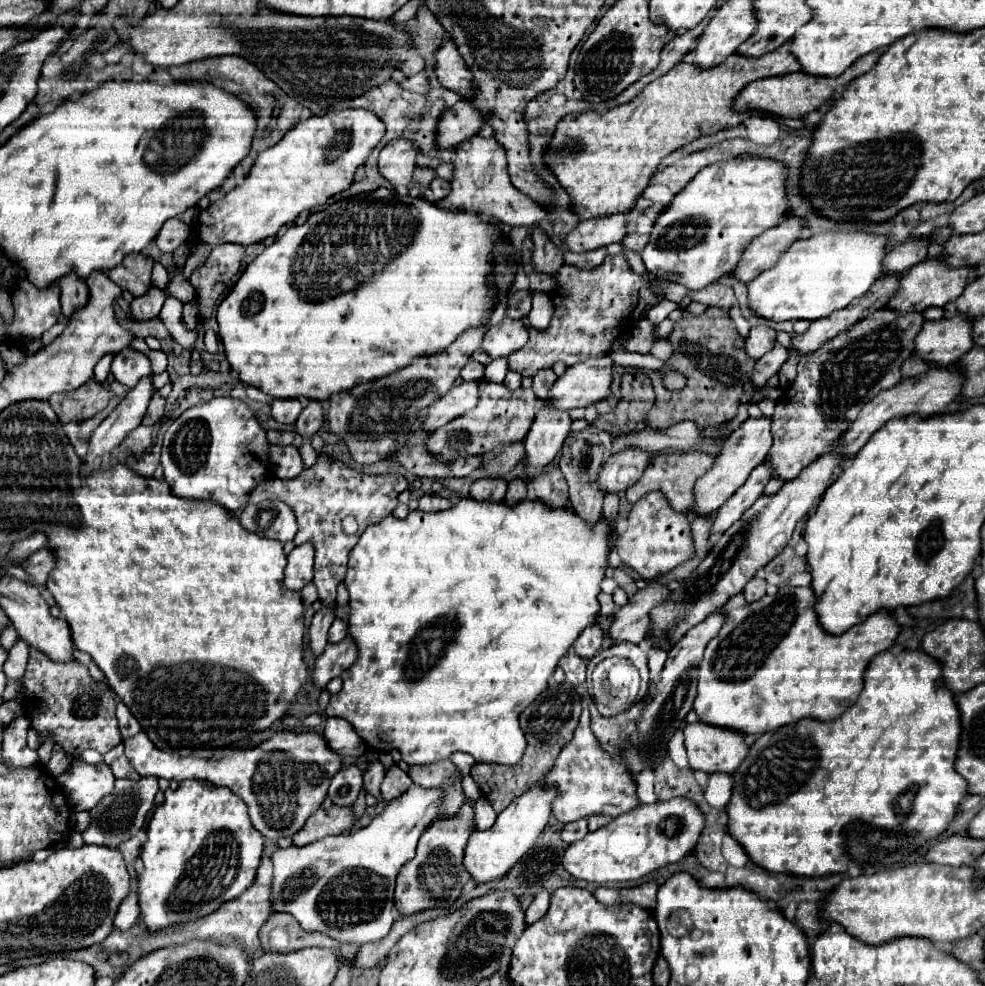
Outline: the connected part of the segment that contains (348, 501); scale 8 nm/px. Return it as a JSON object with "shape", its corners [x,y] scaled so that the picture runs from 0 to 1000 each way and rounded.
{"shape":[[[324,459],[321,473],[310,476],[296,487],[272,487],[270,491],[258,495],[254,509],[262,511],[266,507],[286,507],[290,509],[303,527],[303,542],[298,554],[317,550],[319,552],[319,594],[323,598],[323,609],[331,617],[341,615],[341,596],[349,588],[353,562],[363,552],[368,540],[390,527],[404,513],[402,487],[388,487],[386,483],[376,483],[353,475],[342,465],[336,469],[334,461]]]}

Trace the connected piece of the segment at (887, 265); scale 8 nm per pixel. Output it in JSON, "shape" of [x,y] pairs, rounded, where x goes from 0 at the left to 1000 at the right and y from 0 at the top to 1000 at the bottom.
{"shape":[[[922,241],[920,245],[912,247],[897,264],[895,280],[902,280],[904,276],[918,276],[932,266],[936,266],[942,260],[942,243],[936,241]]]}

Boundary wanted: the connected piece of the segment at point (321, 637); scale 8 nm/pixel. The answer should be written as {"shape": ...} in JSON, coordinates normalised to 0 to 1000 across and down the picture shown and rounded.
{"shape":[[[325,619],[319,623],[315,633],[315,659],[319,665],[325,665],[329,661],[329,655],[333,653],[333,637],[339,629],[339,619]]]}

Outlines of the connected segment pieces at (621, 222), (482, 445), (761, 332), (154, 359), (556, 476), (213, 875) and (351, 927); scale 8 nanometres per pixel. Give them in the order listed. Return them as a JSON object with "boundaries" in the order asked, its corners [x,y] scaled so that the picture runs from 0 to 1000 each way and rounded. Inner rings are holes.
{"boundaries":[[[[611,219],[589,225],[579,237],[575,237],[571,254],[579,256],[597,256],[621,245],[629,245],[636,237],[636,219]]],[[[489,385],[486,390],[487,408],[481,416],[471,418],[469,422],[461,424],[457,430],[437,438],[432,444],[432,456],[439,462],[445,462],[447,469],[459,469],[467,462],[487,462],[489,458],[495,458],[497,454],[504,454],[506,450],[522,450],[526,446],[532,446],[536,440],[542,422],[544,422],[544,404],[540,394],[517,396],[512,389],[504,389]]],[[[765,331],[757,343],[757,359],[765,365],[772,365],[788,349],[788,337],[782,331]]],[[[150,357],[150,363],[152,363],[152,367],[154,367],[154,377],[156,379],[162,379],[162,377],[166,377],[169,375],[169,359],[166,357]]],[[[556,475],[550,483],[538,489],[536,507],[548,507],[556,515],[575,515],[577,513],[577,491],[566,475]]],[[[185,791],[181,801],[171,799],[166,809],[166,815],[158,819],[148,842],[148,854],[142,864],[146,880],[140,886],[138,897],[142,933],[150,945],[203,933],[219,925],[227,915],[242,911],[256,899],[268,860],[268,850],[256,838],[248,811],[238,803],[231,803],[231,799],[217,799],[205,791]]],[[[418,795],[406,809],[396,811],[388,826],[384,826],[372,840],[363,840],[355,846],[331,848],[315,858],[294,858],[276,864],[276,903],[274,917],[278,925],[296,927],[309,945],[327,945],[343,955],[372,957],[390,951],[400,935],[400,899],[406,880],[420,870],[426,846],[432,842],[437,832],[441,832],[441,819],[445,819],[445,801],[432,801]]]]}

